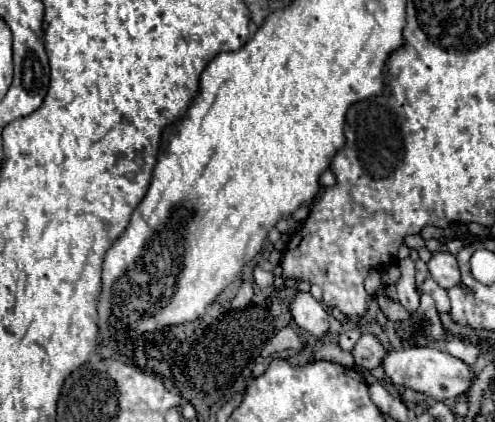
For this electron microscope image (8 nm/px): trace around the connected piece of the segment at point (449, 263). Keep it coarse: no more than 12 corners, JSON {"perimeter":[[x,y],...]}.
{"perimeter":[[433,253],[431,279],[443,289],[459,285],[459,265],[451,253]]}

